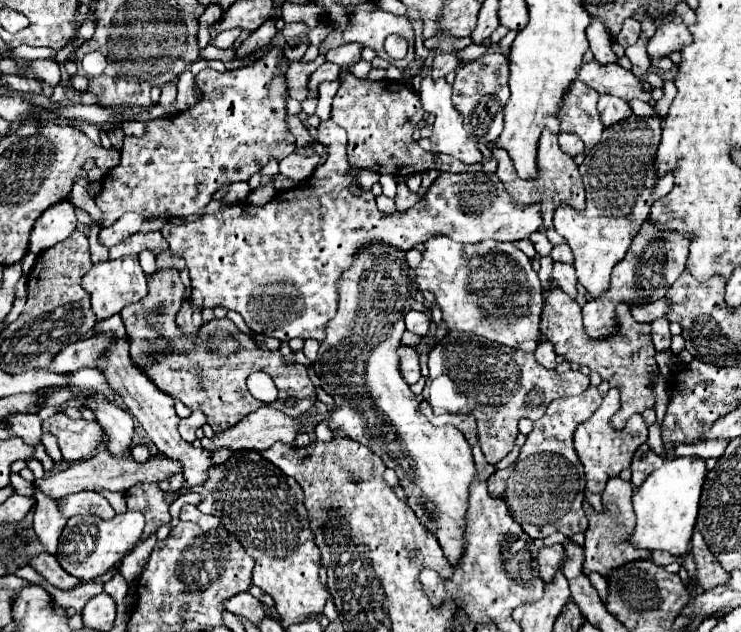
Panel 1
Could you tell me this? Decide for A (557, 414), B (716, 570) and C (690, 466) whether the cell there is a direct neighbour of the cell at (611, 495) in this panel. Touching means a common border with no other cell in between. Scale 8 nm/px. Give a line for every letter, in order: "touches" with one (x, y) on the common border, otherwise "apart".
A: touches (586, 514)
B: apart
C: touches (633, 528)

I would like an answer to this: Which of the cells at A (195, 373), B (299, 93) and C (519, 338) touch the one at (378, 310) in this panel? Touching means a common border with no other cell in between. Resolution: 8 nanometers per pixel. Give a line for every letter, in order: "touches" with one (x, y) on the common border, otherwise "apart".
A: touches (240, 420)
B: apart
C: touches (416, 279)

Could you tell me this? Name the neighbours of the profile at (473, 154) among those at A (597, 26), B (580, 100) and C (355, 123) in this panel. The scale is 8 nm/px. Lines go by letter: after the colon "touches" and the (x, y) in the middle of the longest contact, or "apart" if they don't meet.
A: apart
B: apart
C: touches (447, 154)

